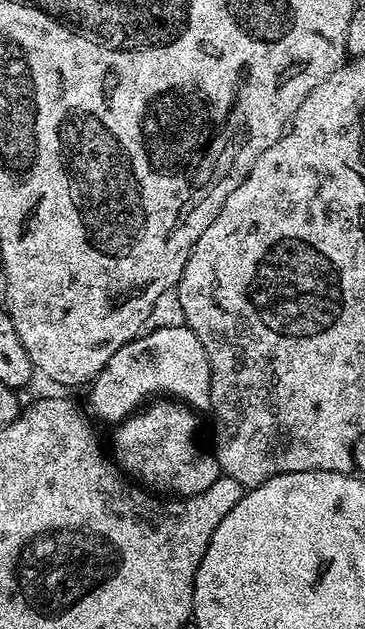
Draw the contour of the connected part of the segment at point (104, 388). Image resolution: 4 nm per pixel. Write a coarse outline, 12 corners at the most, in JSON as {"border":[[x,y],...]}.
{"border":[[187,324],[118,348],[87,391],[119,424],[149,400],[211,411],[206,348]]}

